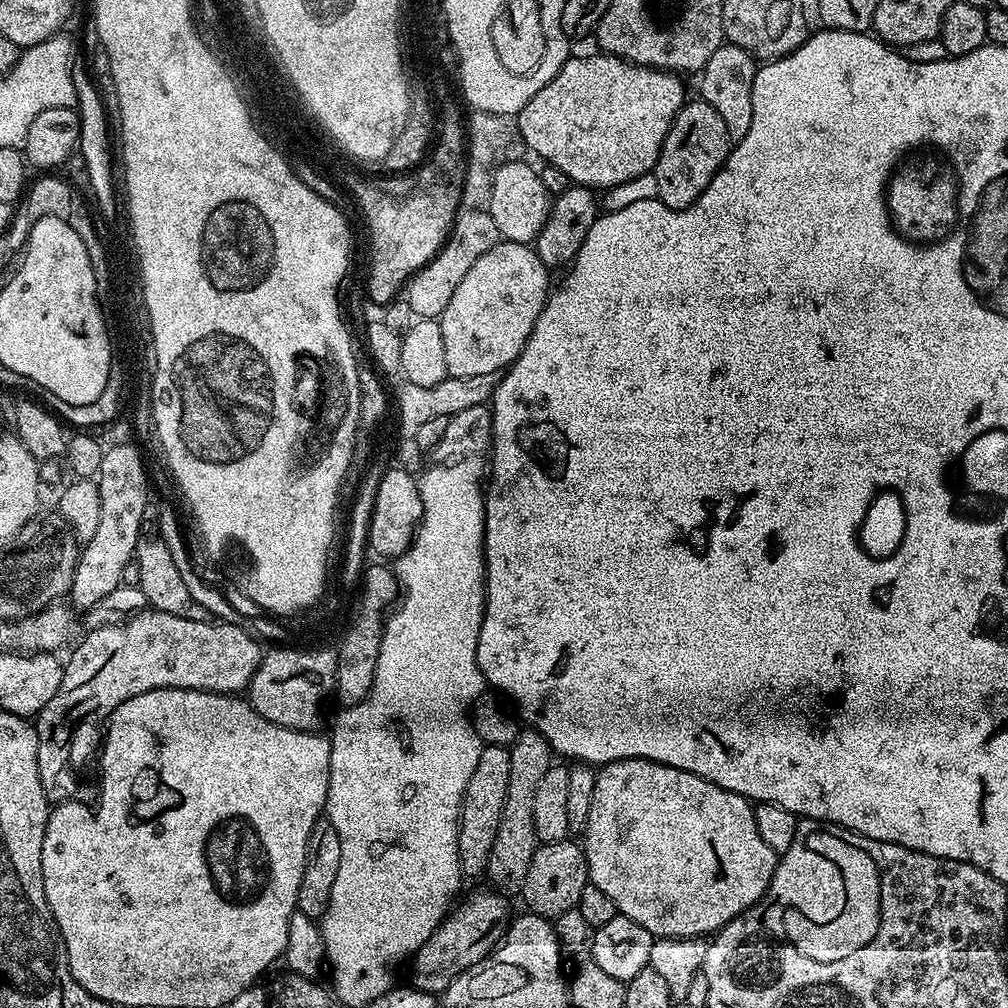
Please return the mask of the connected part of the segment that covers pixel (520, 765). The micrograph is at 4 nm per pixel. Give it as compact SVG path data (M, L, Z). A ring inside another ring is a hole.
M531 730L521 731L516 737L516 741L508 748L510 754L510 782L506 785L506 802L502 806L502 822L498 822L498 834L494 838L492 847L492 857L488 860L487 879L492 879L491 883L497 889L504 888L519 889L526 878L526 870L530 870L530 858L535 854L538 847L536 830L532 827L532 811L534 810L534 794L538 794L538 785L542 778L554 767L554 753L552 747L542 738L540 732Z

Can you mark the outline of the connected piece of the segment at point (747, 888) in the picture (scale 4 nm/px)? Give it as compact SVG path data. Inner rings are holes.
M615 760L603 765L596 772L594 796L590 798L588 825L582 833L584 857L588 863L588 879L602 894L614 902L617 913L634 922L638 922L654 938L686 938L687 936L707 937L715 934L729 924L734 918L741 916L747 908L762 899L764 891L770 886L772 875L776 869L778 854L762 842L762 834L758 834L758 822L754 822L754 807L745 796L734 794L714 782L701 776L690 774L686 770L671 768L653 760Z

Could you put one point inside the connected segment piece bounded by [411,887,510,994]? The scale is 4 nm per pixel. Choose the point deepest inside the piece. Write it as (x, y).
(468, 934)

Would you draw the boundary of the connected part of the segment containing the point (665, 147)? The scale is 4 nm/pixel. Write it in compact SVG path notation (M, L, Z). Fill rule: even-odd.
M699 98L689 99L678 110L675 120L660 147L654 174L658 178L656 199L668 208L688 208L710 186L714 174L726 162L730 141L726 134L726 122L710 102Z

